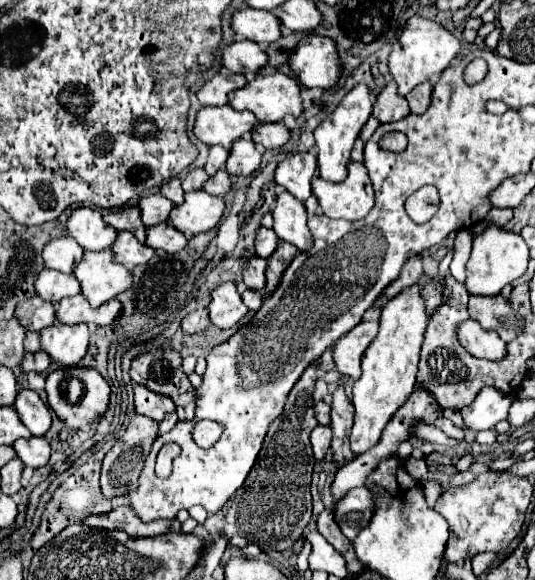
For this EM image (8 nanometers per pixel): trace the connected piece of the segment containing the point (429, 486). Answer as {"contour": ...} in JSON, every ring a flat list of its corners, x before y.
{"contour":[[429,480,427,484,425,484,425,496,427,496,427,504,431,504,431,508,435,506,435,502,437,502,437,496,443,492,443,488,441,488,441,484,437,482,437,480]]}

